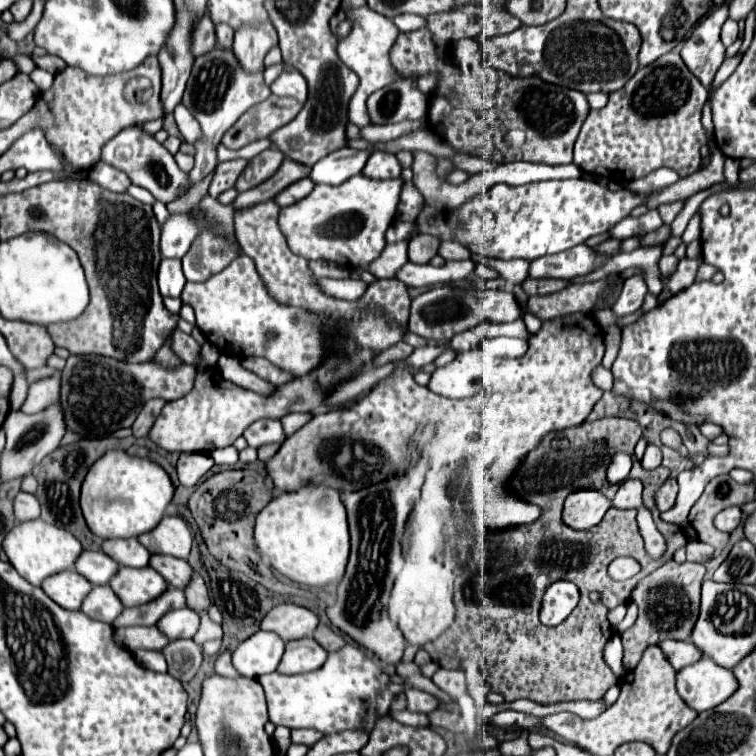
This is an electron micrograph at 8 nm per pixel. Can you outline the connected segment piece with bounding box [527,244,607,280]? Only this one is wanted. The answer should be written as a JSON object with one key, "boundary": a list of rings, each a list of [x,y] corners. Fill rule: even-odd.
{"boundary":[[[581,244],[571,248],[569,252],[561,252],[557,256],[541,256],[541,260],[533,260],[527,276],[553,276],[555,280],[583,276],[605,264],[605,256],[597,256],[589,246]]]}

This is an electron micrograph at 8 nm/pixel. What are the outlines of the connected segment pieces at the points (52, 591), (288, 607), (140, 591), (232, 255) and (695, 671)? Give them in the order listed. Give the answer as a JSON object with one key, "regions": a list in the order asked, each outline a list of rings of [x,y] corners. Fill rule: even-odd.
{"regions":[[[[69,570],[69,572],[57,572],[57,576],[49,576],[49,580],[41,584],[41,588],[61,608],[79,610],[83,598],[91,592],[93,584],[89,584],[89,580],[85,580],[75,570]]],[[[285,602],[269,610],[269,616],[261,620],[261,630],[271,630],[281,636],[281,640],[297,640],[297,638],[307,638],[313,636],[313,630],[317,628],[319,618],[297,604]]],[[[121,566],[117,570],[117,576],[109,580],[109,586],[113,588],[121,604],[131,608],[155,600],[167,588],[167,582],[151,566],[145,568]]],[[[205,228],[183,256],[185,278],[189,282],[205,282],[209,276],[227,268],[239,254],[237,244],[229,244],[229,240],[221,240],[217,232],[209,232],[209,228]]],[[[701,658],[699,662],[679,670],[675,680],[679,696],[697,712],[719,706],[737,690],[733,672],[717,666],[711,658]]]]}

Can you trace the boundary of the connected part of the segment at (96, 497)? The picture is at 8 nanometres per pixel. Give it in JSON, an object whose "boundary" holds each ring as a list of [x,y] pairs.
{"boundary":[[[113,450],[101,456],[89,468],[81,486],[81,510],[85,522],[99,538],[131,538],[153,530],[163,518],[165,506],[173,498],[173,484],[167,472],[149,458],[129,456],[125,450]]]}

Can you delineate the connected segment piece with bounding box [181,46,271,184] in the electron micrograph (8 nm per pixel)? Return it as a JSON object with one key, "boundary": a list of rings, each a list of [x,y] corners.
{"boundary":[[[215,46],[213,52],[207,52],[205,56],[197,56],[191,76],[187,80],[187,88],[183,92],[181,104],[197,118],[203,130],[203,142],[197,142],[197,154],[195,154],[195,166],[189,172],[191,182],[203,180],[209,172],[215,170],[217,166],[217,156],[215,156],[215,144],[221,142],[223,132],[231,128],[231,124],[251,106],[259,104],[271,94],[269,86],[263,82],[263,72],[249,74],[237,64],[237,58],[233,56],[233,50],[221,50]]]}

